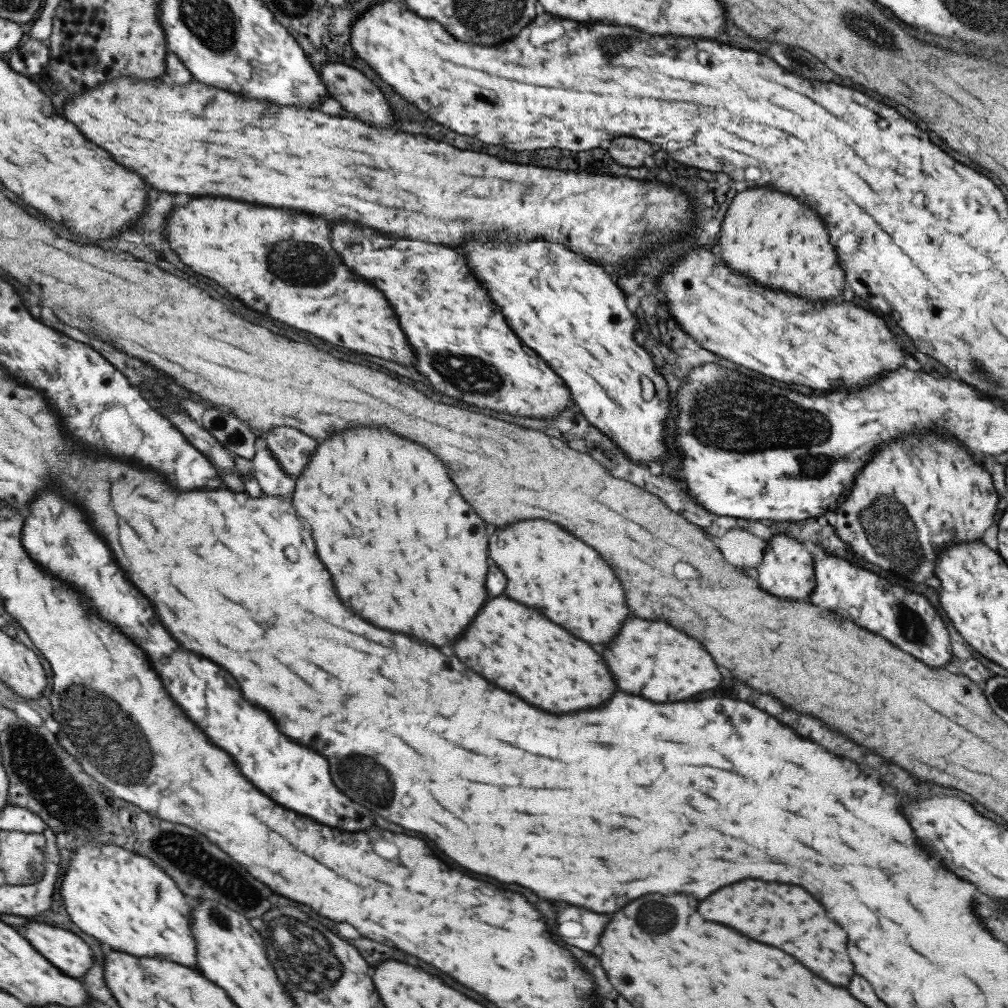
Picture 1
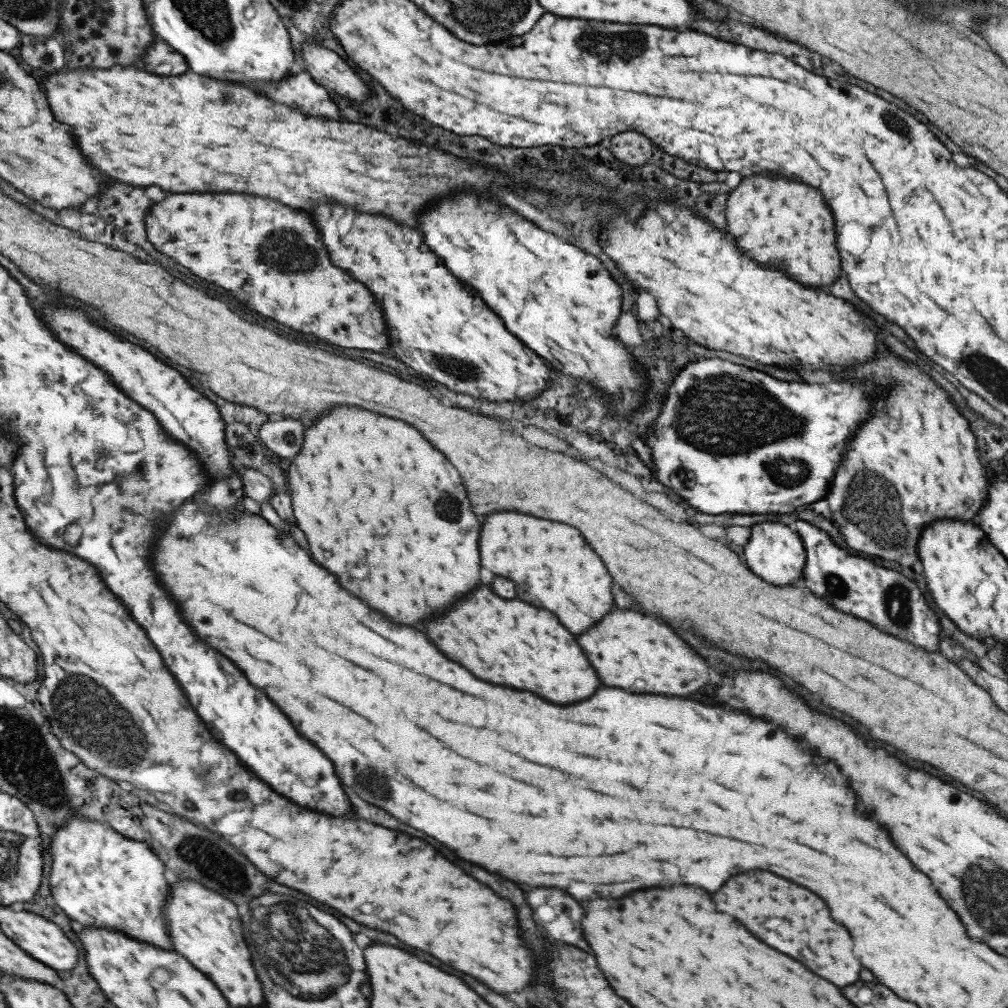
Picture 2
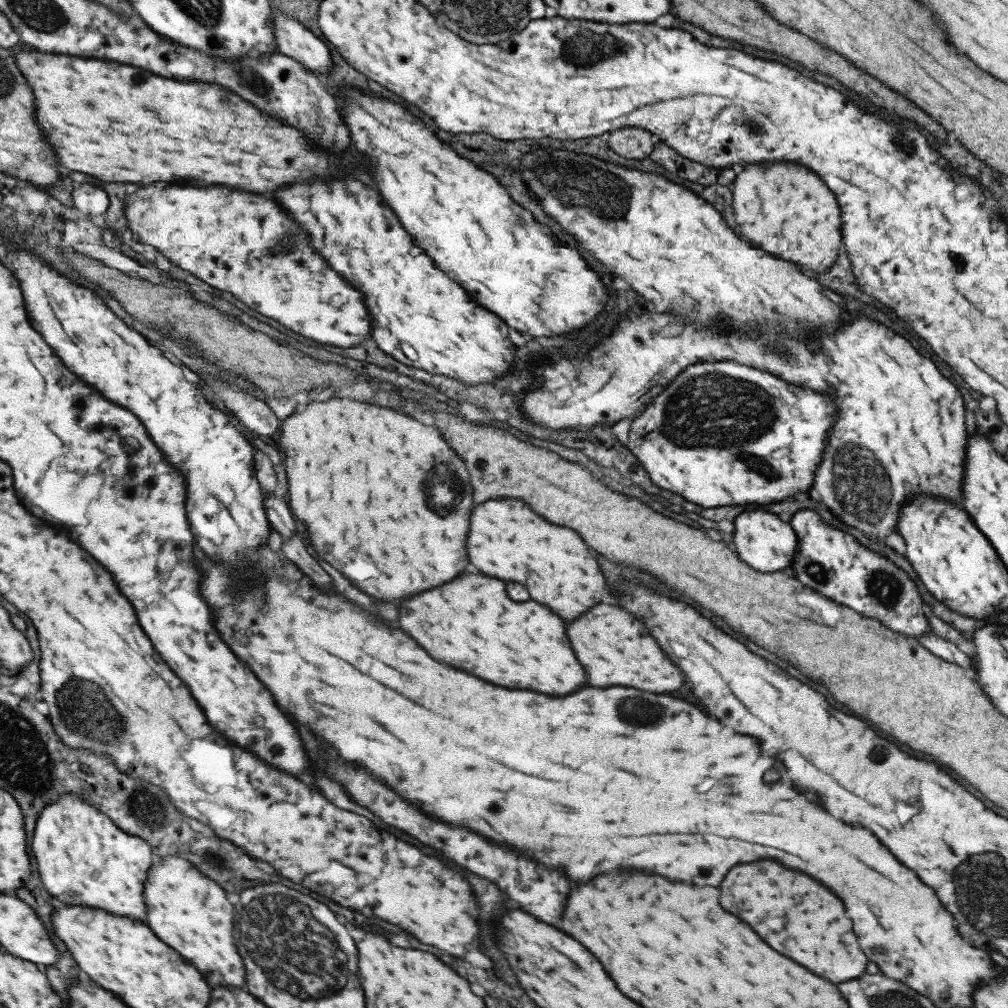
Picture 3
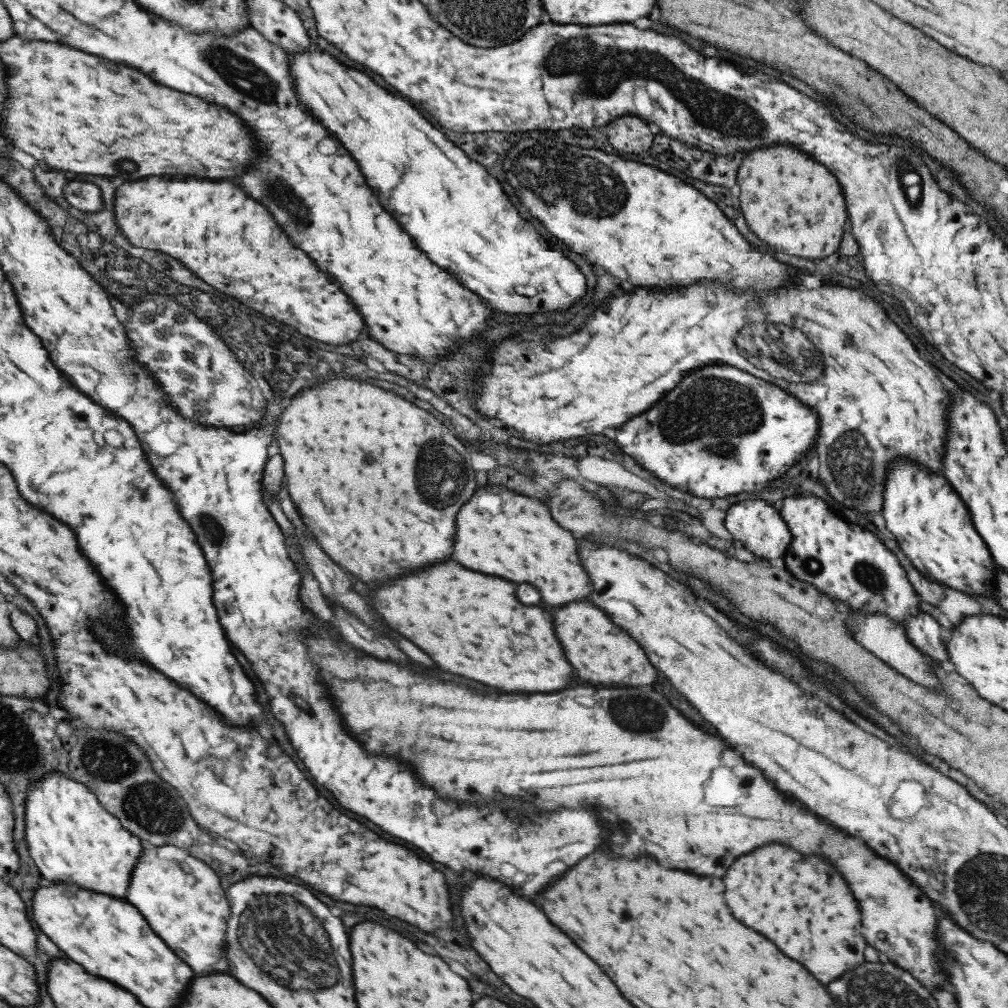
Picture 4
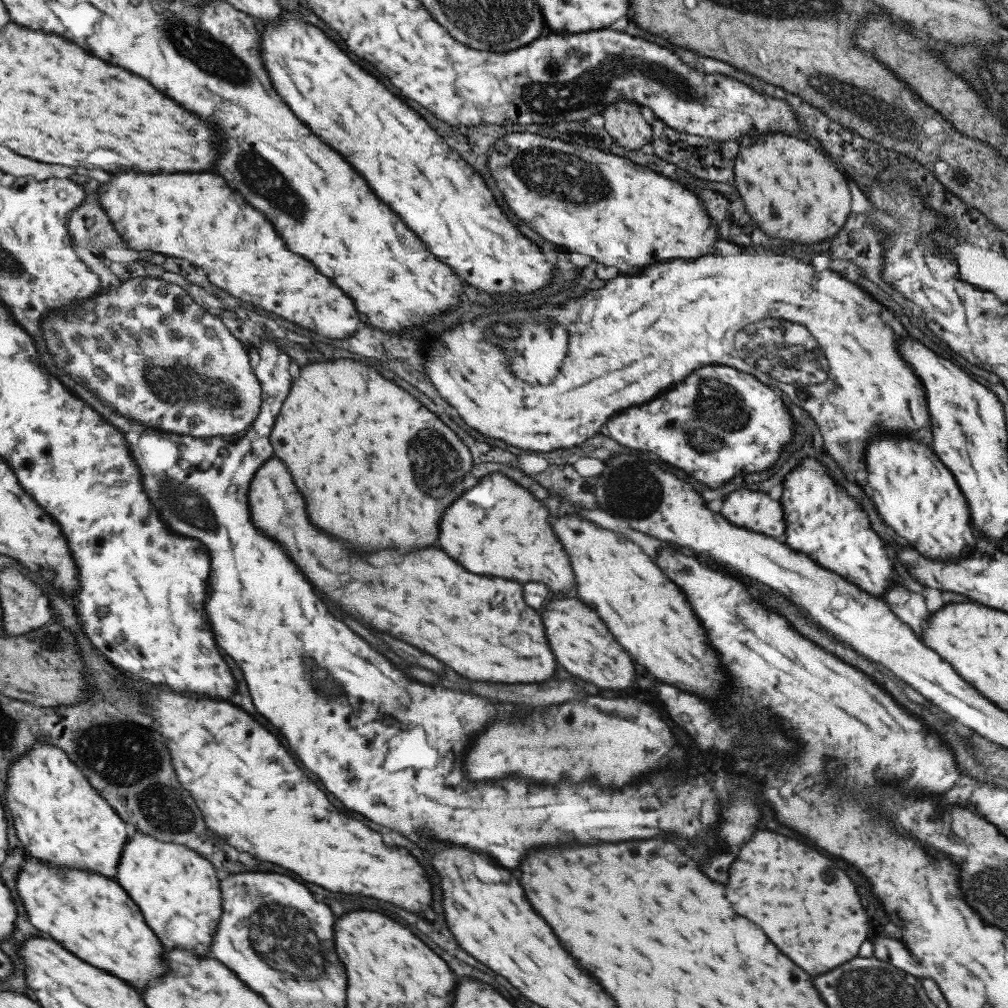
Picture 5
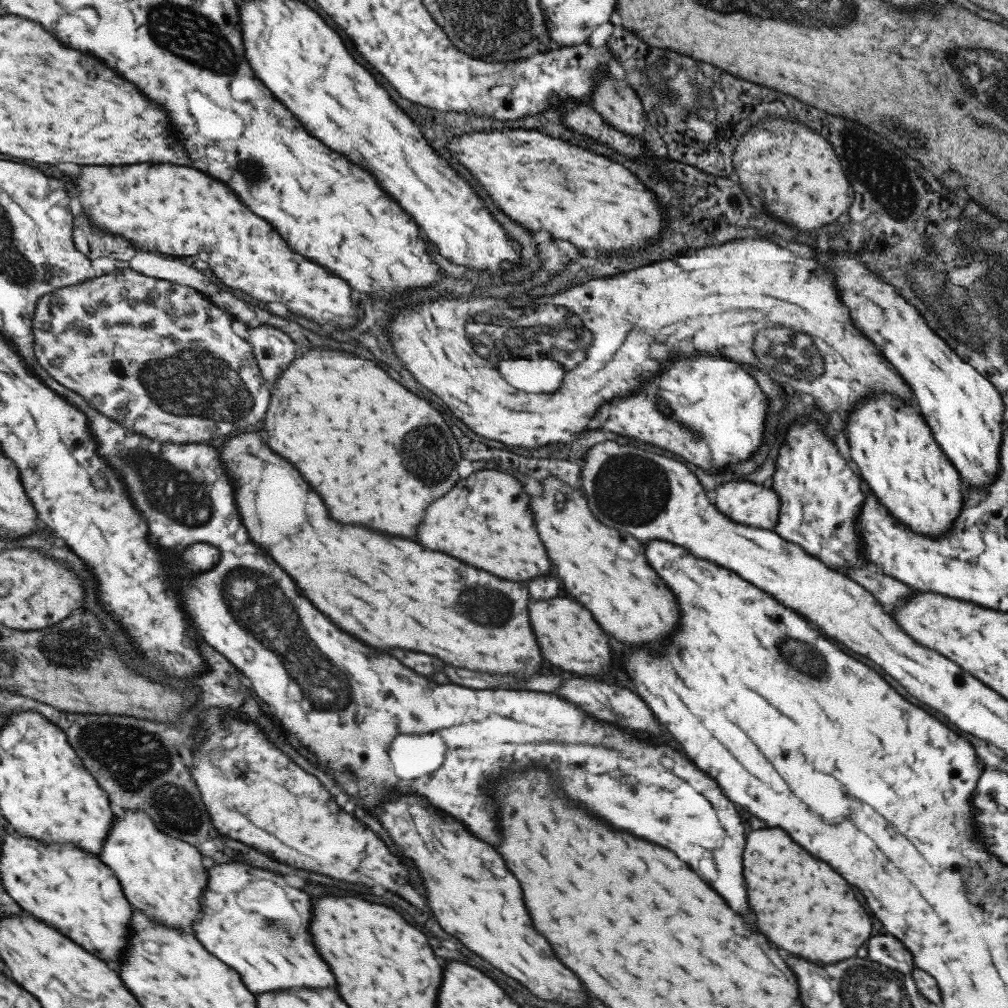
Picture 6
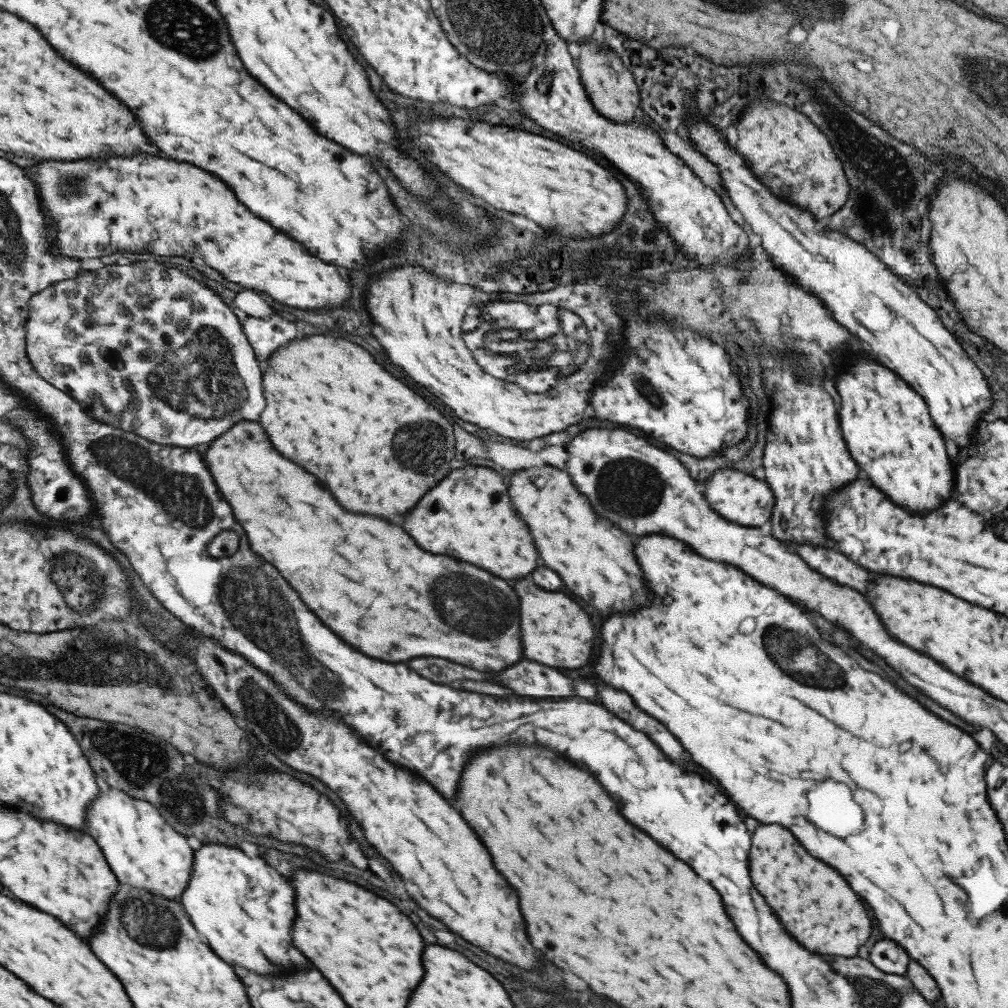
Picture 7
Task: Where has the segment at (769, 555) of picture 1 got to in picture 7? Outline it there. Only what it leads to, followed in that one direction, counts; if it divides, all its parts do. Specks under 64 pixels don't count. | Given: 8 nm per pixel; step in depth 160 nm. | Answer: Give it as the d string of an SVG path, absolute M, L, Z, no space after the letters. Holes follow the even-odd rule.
M720 468L713 473L713 476L705 482L705 500L709 502L714 512L725 520L744 527L759 527L769 520L773 495L764 481L743 474L741 470L733 472L733 469Z

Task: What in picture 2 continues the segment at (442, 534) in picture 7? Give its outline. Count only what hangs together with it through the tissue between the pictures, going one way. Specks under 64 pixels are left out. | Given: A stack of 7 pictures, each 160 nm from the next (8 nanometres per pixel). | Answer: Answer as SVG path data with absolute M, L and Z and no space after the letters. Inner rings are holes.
M493 512L485 516L481 524L479 558L483 568L515 582L517 590L523 592L523 602L533 604L533 592L535 592L535 606L547 608L555 614L559 623L563 624L571 634L581 634L595 624L599 616L604 616L613 608L609 574L605 572L595 552L591 552L585 540L579 538L579 532L567 524L541 520L535 516L523 516L517 512Z

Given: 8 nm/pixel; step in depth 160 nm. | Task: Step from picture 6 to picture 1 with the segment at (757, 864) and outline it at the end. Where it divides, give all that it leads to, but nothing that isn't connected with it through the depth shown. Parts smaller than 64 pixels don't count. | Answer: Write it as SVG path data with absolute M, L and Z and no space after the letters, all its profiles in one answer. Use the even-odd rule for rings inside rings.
M741 880L701 900L697 912L704 920L725 924L752 940L781 948L830 984L845 986L853 974L853 966L845 954L845 932L825 916L821 904L803 888L775 882L765 884L763 880Z

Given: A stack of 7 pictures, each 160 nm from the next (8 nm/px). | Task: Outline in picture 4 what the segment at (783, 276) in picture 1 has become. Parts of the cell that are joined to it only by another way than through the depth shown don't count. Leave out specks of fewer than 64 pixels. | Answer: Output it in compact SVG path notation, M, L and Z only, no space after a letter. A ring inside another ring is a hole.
M785 144L751 150L742 156L735 186L741 190L739 208L749 230L777 252L811 260L833 254L847 220L835 178L807 154Z

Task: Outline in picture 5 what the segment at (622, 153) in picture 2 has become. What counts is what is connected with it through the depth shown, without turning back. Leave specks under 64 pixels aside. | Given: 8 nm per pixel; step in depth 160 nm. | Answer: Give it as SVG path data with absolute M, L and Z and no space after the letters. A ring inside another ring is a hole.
M619 100L605 106L603 114L607 134L623 148L635 150L652 139L652 130L639 113L639 106L630 100Z

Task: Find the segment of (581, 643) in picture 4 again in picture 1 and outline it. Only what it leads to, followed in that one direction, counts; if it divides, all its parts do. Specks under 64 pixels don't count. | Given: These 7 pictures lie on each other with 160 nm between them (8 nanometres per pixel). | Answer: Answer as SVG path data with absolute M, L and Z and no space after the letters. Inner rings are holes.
M627 618L617 638L603 650L603 660L611 668L619 690L655 702L675 702L711 690L721 682L715 662L701 646L679 630L661 622Z

